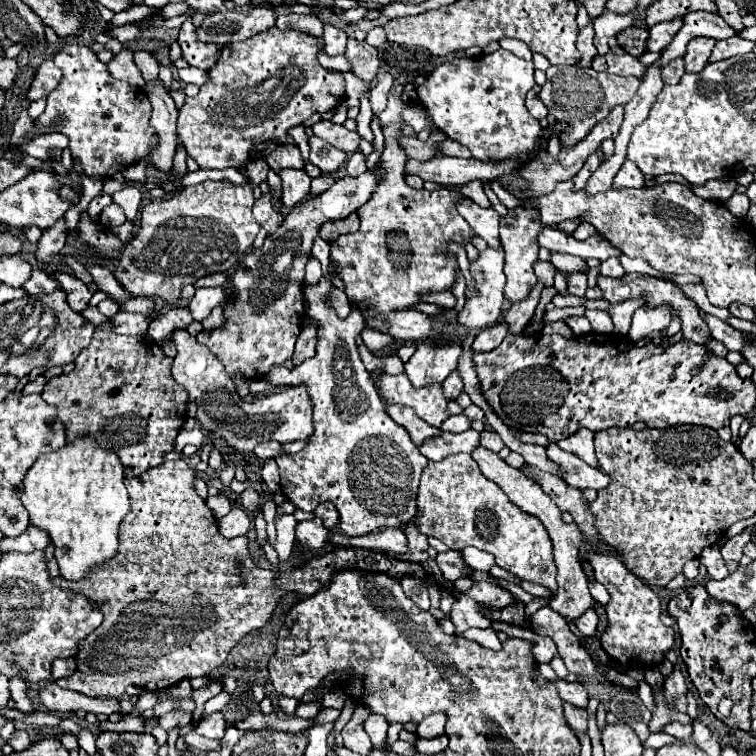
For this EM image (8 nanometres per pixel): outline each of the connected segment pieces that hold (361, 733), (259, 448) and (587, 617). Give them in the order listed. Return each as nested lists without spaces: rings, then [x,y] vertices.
[[[362,704],[358,705],[351,716],[351,720],[341,730],[341,736],[345,740],[345,746],[349,750],[353,750],[353,752],[359,752],[359,754],[369,754],[369,750],[373,748],[367,732],[363,730],[363,720],[368,715],[369,708]]]
[[[275,440],[257,444],[253,452],[255,452],[259,458],[263,458],[263,460],[267,460],[267,458],[275,458],[275,456],[283,454],[283,450],[281,450],[281,442],[275,442]]]
[[[589,608],[589,610],[583,612],[583,616],[579,616],[579,622],[575,622],[575,624],[577,624],[577,628],[579,628],[581,634],[591,636],[591,634],[595,634],[595,630],[597,630],[597,622],[599,622],[599,618],[597,618],[595,610]]]

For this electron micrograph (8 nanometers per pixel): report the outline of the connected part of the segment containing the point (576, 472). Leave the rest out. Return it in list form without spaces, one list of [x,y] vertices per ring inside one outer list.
[[[557,444],[547,446],[547,456],[553,462],[563,466],[563,470],[565,470],[563,480],[569,486],[575,486],[575,488],[581,488],[581,490],[585,490],[585,488],[601,490],[603,486],[607,486],[607,482],[611,482],[609,474],[603,474],[599,468],[589,466],[587,462],[583,462],[575,454],[569,454],[569,452],[561,450]]]

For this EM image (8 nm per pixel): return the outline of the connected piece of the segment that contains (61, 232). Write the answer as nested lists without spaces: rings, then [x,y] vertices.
[[[59,220],[49,230],[43,232],[43,236],[37,244],[35,258],[41,264],[49,264],[53,260],[53,256],[57,256],[61,252],[61,248],[65,246],[65,240],[67,240],[67,228],[65,228],[65,222]]]

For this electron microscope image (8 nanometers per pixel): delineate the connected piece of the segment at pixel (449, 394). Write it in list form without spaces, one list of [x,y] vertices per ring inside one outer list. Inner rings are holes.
[[[451,372],[449,378],[443,382],[443,392],[447,400],[457,400],[457,396],[463,392],[463,380],[459,378],[459,372]]]

